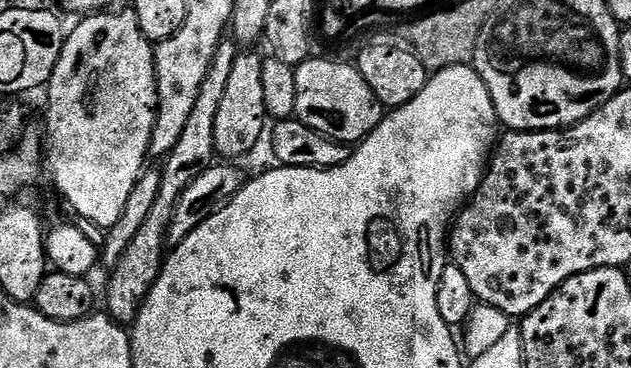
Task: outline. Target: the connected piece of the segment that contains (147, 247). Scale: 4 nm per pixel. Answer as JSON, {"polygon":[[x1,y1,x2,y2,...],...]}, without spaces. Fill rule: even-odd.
{"polygon":[[223,40,216,48,216,56,208,68,208,76,204,76,204,84,200,86,200,97,192,107,188,125,184,127,184,133,180,135,176,148,172,148,172,152,167,154,161,163,160,196,156,196,156,204,152,204,152,212,148,212,148,220,144,220,144,225,141,226,140,232,136,232,132,244,128,244,124,256,120,256,118,263,109,271,110,283,106,286,104,310,116,322,133,323,138,309,162,271,164,255,168,250,166,229,172,220,172,212,176,212,176,204,180,196,184,196,184,188,188,188,188,184,192,184,192,180,196,180,200,172,215,165,216,112,219,111,220,103,224,100,224,91,232,73,232,64,236,64,239,53,239,47,230,40]]}

